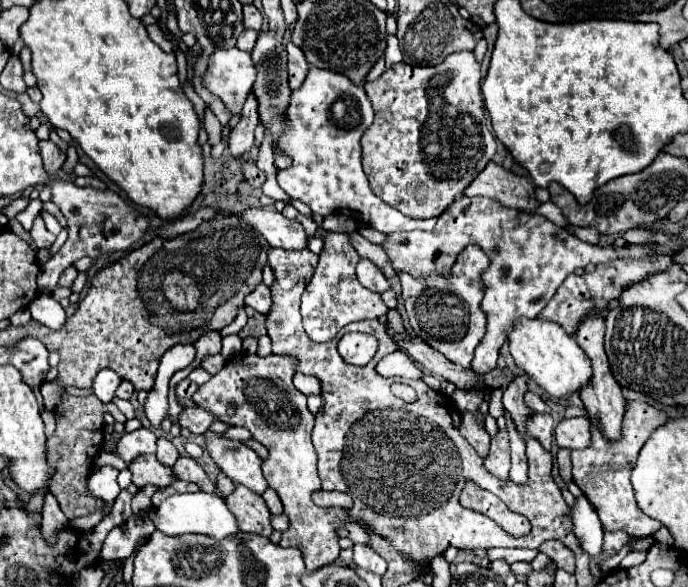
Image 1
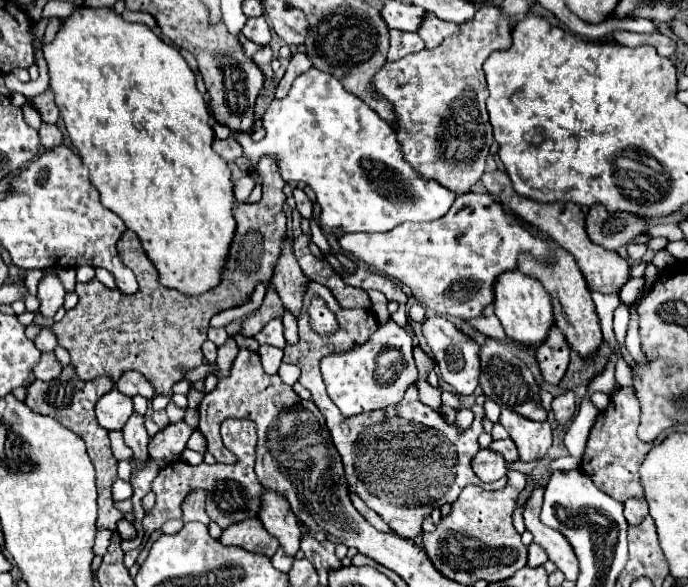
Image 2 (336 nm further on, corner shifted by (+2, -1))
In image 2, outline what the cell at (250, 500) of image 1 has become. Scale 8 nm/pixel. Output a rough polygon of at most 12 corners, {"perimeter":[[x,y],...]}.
{"perimeter":[[260,519],[224,529],[220,543],[272,557],[278,549]]}

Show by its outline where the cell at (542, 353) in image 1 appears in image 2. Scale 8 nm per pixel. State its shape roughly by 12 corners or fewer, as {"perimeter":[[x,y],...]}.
{"perimeter":[[496,279],[492,305],[506,335],[538,347],[554,325],[538,279]]}

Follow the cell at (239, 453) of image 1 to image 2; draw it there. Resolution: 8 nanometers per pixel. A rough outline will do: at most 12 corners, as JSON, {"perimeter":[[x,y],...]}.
{"perimeter":[[266,489],[260,521],[286,555],[300,549],[300,529],[288,501]]}

